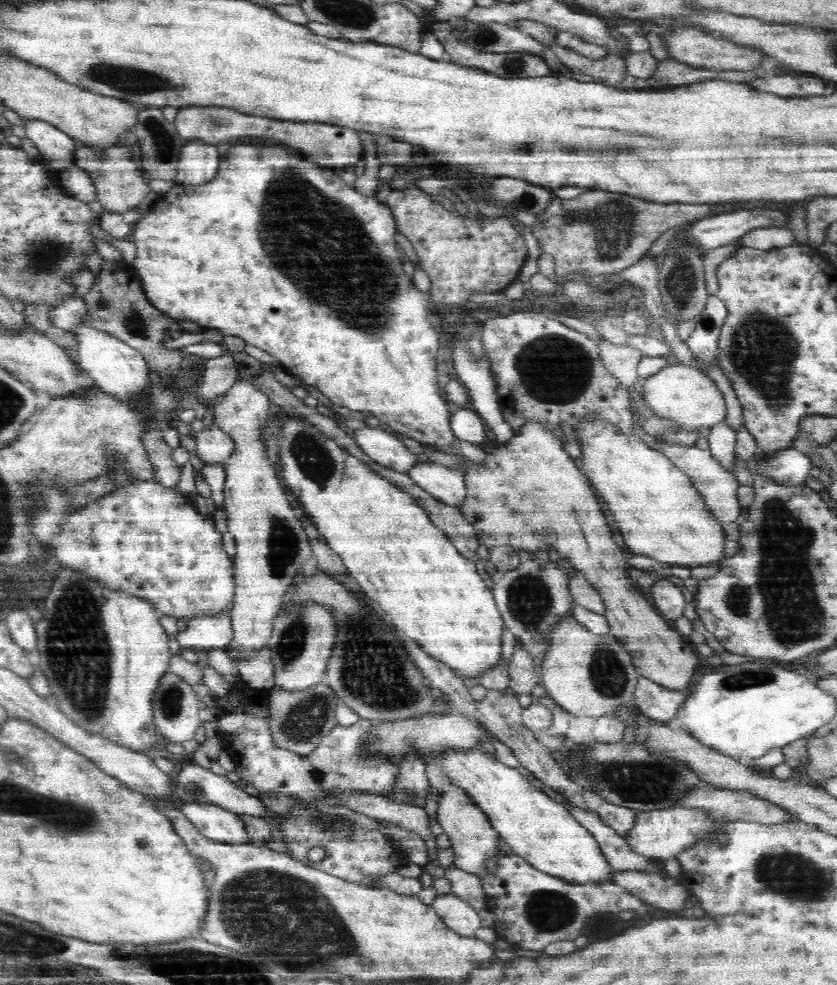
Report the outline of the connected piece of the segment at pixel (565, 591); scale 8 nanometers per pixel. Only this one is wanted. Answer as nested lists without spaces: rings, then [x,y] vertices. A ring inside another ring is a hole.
[[[532,555],[529,560],[519,561],[514,570],[496,574],[491,589],[505,627],[514,636],[516,644],[536,662],[538,671],[538,662],[543,663],[551,651],[551,636],[557,626],[574,617],[573,606],[576,604],[576,598],[570,594],[568,582],[576,571],[567,556],[561,556],[558,562],[552,562],[550,559],[540,562]]]

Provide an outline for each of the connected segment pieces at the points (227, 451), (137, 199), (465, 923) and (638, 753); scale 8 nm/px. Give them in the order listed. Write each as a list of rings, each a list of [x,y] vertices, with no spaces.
[[[215,421],[211,426],[204,427],[196,435],[196,452],[200,460],[227,460],[234,453],[236,448],[235,440],[229,432],[220,428]]]
[[[79,145],[76,149],[75,166],[88,175],[88,179],[94,185],[95,200],[100,202],[102,208],[111,213],[124,215],[128,210],[136,208],[151,191],[143,179],[141,170],[137,169],[136,164],[132,164],[130,156],[131,152],[124,145],[116,145],[103,153]]]
[[[452,892],[445,895],[438,895],[432,905],[440,917],[440,920],[446,925],[446,928],[462,937],[475,938],[476,930],[483,925],[476,910],[463,898],[460,898]]]
[[[648,736],[645,742],[632,742],[632,744],[626,744],[622,740],[612,743],[596,740],[578,743],[570,743],[565,740],[565,742],[564,748],[553,753],[553,755],[560,755],[558,764],[568,773],[572,781],[594,793],[600,799],[616,806],[631,808],[638,812],[664,810],[664,808],[678,805],[684,797],[689,795],[688,792],[691,793],[696,786],[700,786],[704,782],[700,773],[696,773],[696,769],[692,769],[687,762],[650,749]]]

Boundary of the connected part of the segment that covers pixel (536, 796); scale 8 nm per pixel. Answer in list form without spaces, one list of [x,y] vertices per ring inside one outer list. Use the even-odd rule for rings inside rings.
[[[450,751],[442,761],[451,783],[461,786],[488,815],[493,827],[508,850],[522,857],[536,870],[562,879],[572,885],[601,887],[615,882],[615,868],[598,845],[594,835],[566,806],[531,783],[516,769],[510,769],[499,760],[493,761],[481,751]]]

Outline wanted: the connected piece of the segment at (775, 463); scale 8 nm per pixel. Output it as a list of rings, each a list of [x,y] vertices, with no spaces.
[[[794,447],[776,453],[764,461],[761,468],[769,472],[780,484],[792,485],[805,482],[808,472],[813,468],[812,458]]]

